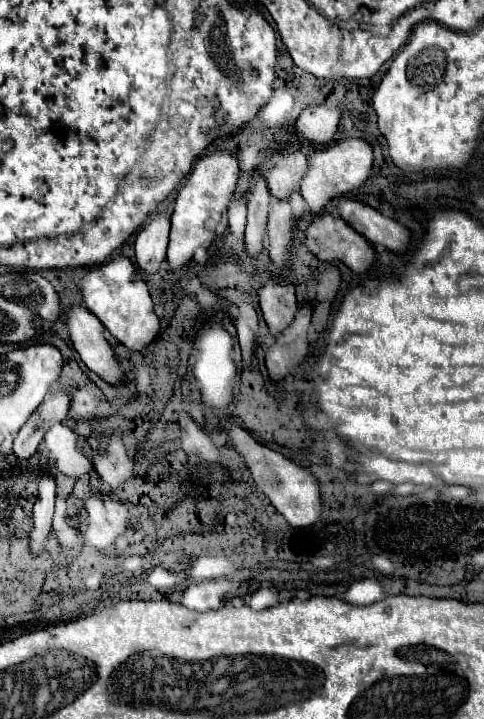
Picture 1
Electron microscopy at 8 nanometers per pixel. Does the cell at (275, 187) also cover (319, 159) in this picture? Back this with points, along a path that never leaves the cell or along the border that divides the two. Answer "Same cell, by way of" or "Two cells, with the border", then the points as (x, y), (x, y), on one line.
Two cells, with the border (299, 191), (301, 179), (304, 177), (304, 173), (307, 172), (309, 166), (307, 154)

